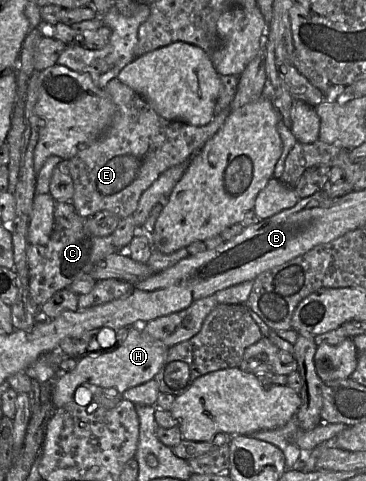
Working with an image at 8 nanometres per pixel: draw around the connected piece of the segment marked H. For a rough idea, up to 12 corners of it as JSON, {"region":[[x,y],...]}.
{"region":[[128,328],[125,339],[88,352],[53,381],[63,407],[80,385],[121,395],[155,377],[169,347]]}

